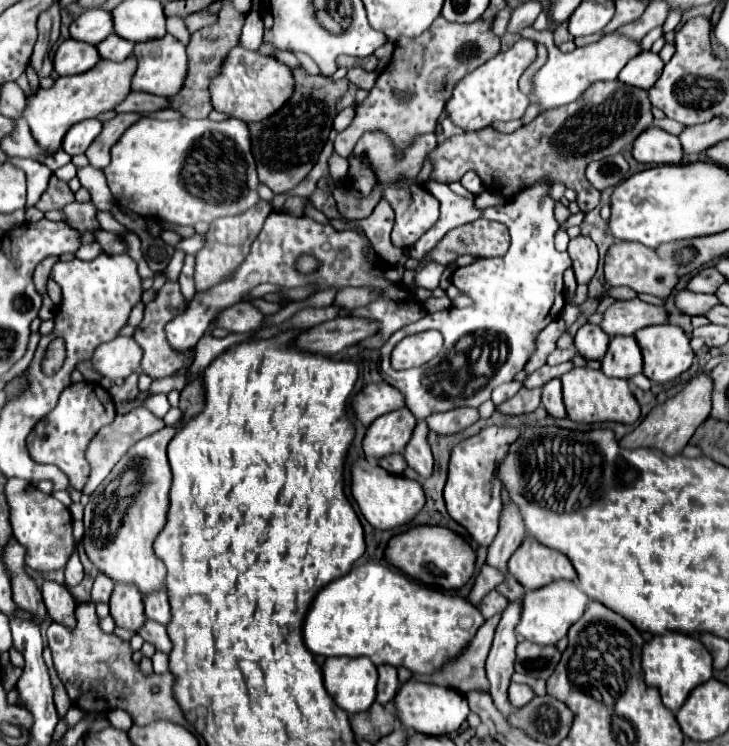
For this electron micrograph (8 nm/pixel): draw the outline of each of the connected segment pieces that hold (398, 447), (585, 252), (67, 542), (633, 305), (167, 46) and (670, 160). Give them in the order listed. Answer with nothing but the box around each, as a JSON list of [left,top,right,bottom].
[[362,408,416,458],[568,236,598,284],[6,478,74,572],[602,298,670,336],[132,34,188,96],[632,126,682,164]]

